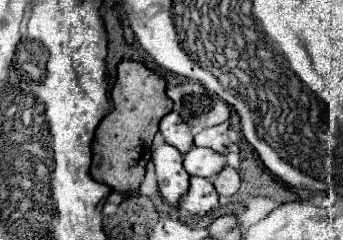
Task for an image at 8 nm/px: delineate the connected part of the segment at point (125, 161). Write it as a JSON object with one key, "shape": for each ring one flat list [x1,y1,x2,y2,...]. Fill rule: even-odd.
{"shape":[[122,61,116,71,118,79,112,89,112,101,118,109,114,107,112,113,108,113,96,129,90,175,110,189,124,193,126,197,136,197,148,165,144,147,156,135,160,119,172,111,172,99,166,95,166,81,146,69,142,63],[136,81,140,81,142,85,136,85]]}

